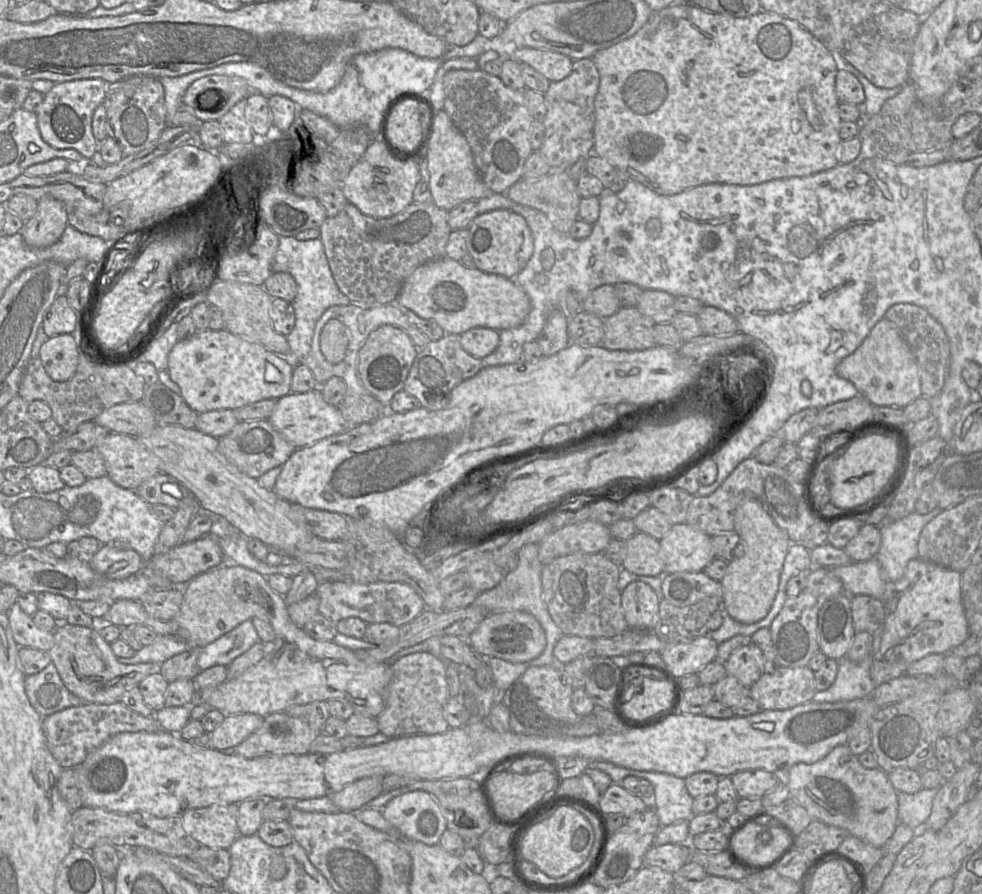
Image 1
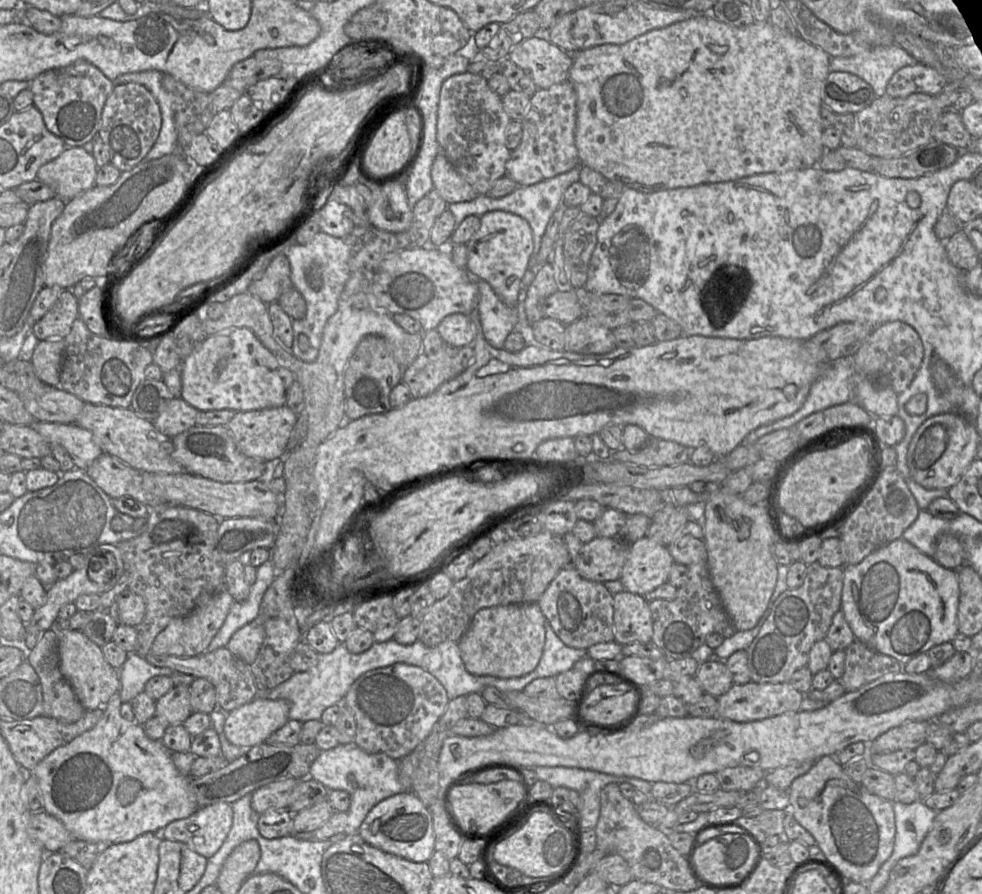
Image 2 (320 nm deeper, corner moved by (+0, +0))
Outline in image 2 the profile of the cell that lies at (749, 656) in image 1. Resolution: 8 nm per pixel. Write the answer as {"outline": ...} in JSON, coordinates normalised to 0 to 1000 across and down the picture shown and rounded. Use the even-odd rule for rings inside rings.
{"outline":[[[721,738],[713,743],[708,760],[717,775],[732,780],[747,765],[745,754],[736,738]]]}

